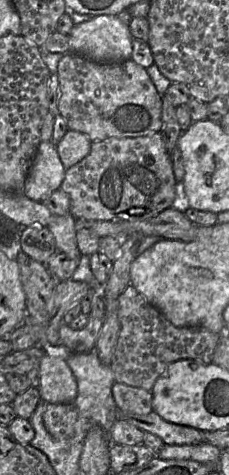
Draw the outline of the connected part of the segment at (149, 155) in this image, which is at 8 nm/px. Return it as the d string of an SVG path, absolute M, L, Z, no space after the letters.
M161 132L142 137L110 137L93 141L89 154L66 170L60 189L70 198L70 214L76 220L139 221L172 208L180 184L173 174L172 160Z

